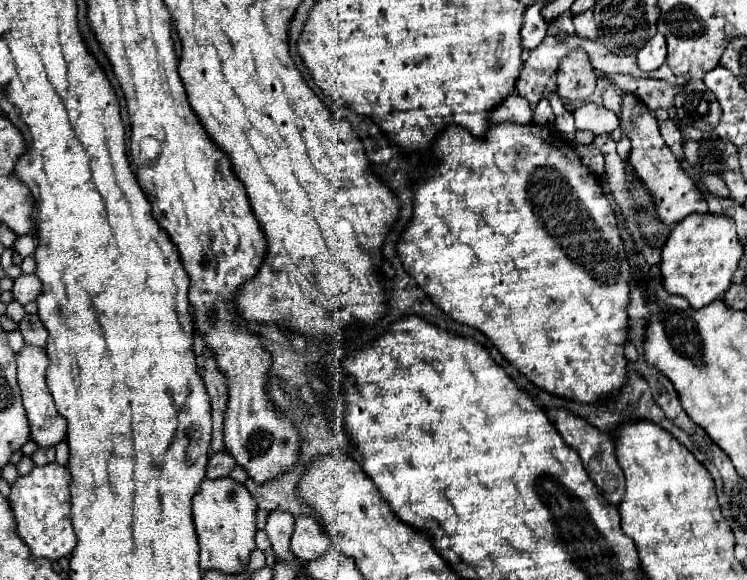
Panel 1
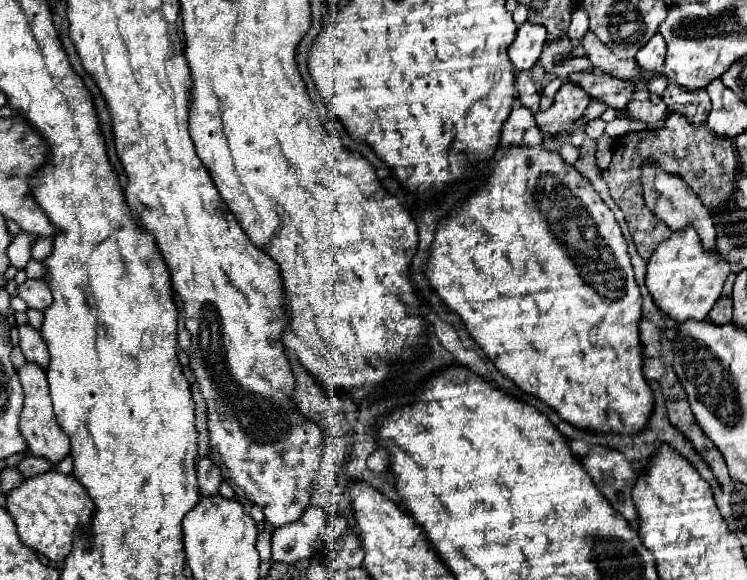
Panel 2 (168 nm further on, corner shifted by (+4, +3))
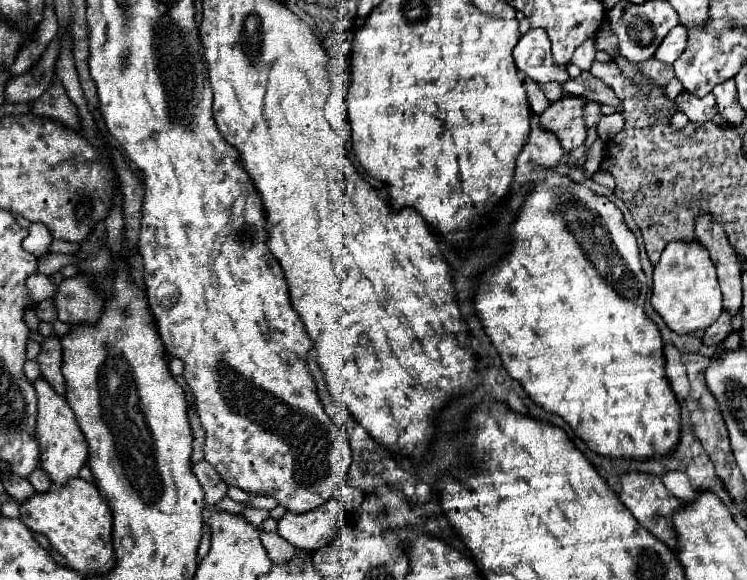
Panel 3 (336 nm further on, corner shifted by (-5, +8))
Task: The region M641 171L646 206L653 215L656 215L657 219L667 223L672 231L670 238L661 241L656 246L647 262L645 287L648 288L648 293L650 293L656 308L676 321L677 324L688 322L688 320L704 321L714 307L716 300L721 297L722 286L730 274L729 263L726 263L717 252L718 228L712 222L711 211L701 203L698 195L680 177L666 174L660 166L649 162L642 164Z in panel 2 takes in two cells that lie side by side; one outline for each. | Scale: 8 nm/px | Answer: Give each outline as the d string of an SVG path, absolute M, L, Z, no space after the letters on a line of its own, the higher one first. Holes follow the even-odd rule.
M649 162L642 164L641 171L644 201L652 214L667 223L672 232L693 227L702 242L704 251L717 252L718 228L712 222L711 211L701 203L701 199L684 183L683 179L676 175L666 174L660 166Z
M686 227L681 231L672 232L670 238L661 241L647 262L645 287L660 312L665 313L677 324L688 320L704 321L714 307L716 300L721 297L722 286L730 274L729 263L726 263L719 252L706 252L702 242L693 227Z

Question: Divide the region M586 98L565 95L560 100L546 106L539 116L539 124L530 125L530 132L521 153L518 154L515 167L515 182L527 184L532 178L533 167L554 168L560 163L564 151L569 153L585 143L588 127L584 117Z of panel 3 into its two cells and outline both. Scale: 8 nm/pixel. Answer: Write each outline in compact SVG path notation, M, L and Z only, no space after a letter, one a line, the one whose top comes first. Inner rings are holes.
M565 95L546 106L539 116L541 128L556 135L563 151L569 153L585 143L588 127L584 117L586 98Z
M540 124L530 125L527 141L516 160L515 182L527 184L532 178L533 167L554 168L563 155L561 142L553 132L541 128Z

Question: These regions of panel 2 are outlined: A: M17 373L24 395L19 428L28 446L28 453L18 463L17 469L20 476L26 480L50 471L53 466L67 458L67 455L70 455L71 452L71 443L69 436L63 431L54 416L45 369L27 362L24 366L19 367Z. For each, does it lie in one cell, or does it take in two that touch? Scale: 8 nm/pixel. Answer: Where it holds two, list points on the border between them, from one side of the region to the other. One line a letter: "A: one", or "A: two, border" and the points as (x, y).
A: two, border (28, 453), (42, 456), (52, 466)

